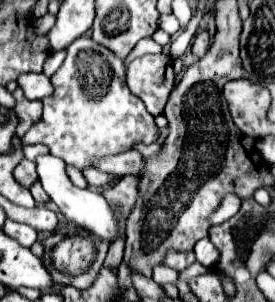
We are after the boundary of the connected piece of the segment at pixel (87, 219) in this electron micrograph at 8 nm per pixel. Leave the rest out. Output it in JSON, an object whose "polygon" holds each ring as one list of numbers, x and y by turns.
{"polygon":[[51,154,37,158,37,172,39,172,39,180,41,180,45,192,51,196,51,200,57,204,59,212,61,212,69,222,73,222,77,228,83,228,83,230,87,230,89,234,97,236,101,242,113,244,113,242,121,236,113,208,107,204,107,200,105,200,101,194,97,194,97,192,93,192,93,190,89,190,89,188,85,188,85,190,77,188,77,186,69,180,69,176,67,176,67,172,65,172,65,166,67,166,67,164,65,164,61,158,55,158,55,156,51,156]]}

